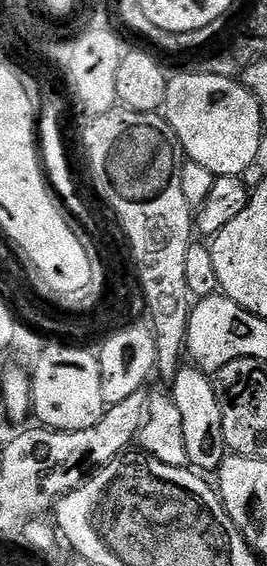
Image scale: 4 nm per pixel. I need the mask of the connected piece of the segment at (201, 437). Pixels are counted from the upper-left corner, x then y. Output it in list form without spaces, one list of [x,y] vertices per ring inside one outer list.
[[[194,364],[181,365],[174,384],[170,387],[170,397],[182,415],[182,440],[186,440],[186,456],[197,471],[219,471],[226,457],[226,447],[222,436],[222,408],[218,408],[218,396],[213,379]]]

